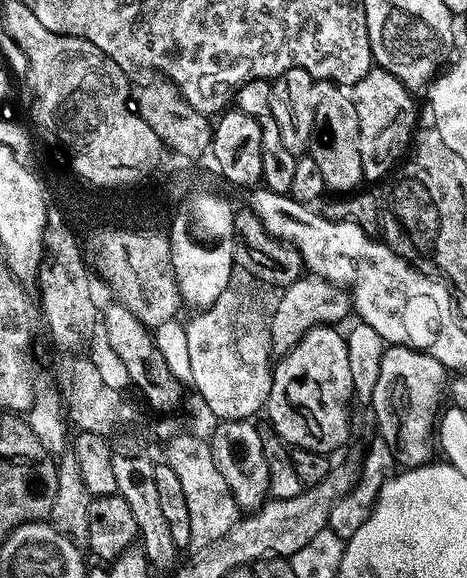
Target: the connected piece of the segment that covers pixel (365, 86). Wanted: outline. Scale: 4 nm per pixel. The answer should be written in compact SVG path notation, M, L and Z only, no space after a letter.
M372 68L369 72L365 72L365 76L361 76L361 80L353 84L350 96L357 112L363 177L367 180L383 177L386 179L396 169L400 159L408 153L417 129L415 102L411 99L414 98L412 91L389 72Z

